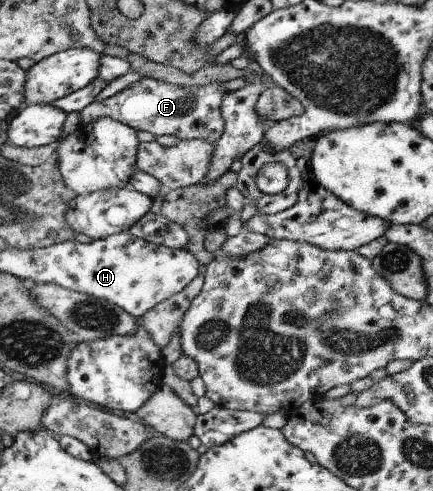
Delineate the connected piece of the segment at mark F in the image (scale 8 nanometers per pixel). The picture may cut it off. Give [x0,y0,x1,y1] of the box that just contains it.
[79,76,226,145]

